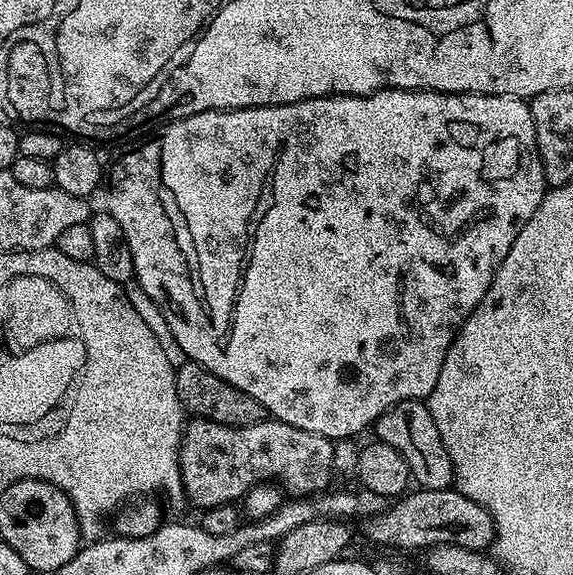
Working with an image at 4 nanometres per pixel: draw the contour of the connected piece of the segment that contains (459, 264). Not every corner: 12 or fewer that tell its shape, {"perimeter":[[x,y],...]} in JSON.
{"perimeter":[[528,101],[208,110],[107,170],[186,359],[428,399],[547,183]]}

